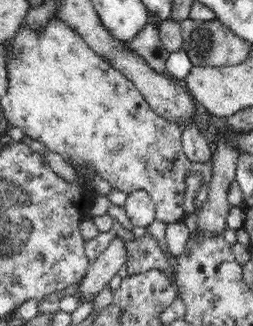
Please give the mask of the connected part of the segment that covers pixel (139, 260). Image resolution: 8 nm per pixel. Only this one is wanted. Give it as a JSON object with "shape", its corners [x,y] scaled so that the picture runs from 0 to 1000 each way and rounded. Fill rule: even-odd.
{"shape":[[[581,709],[542,736],[514,727],[506,767],[518,776],[518,791],[490,813],[502,816],[510,844],[538,844],[597,825],[628,825],[664,840],[676,840],[684,831],[684,810],[668,807],[660,779],[628,758],[613,727]],[[530,779],[538,779],[538,794]]]}

